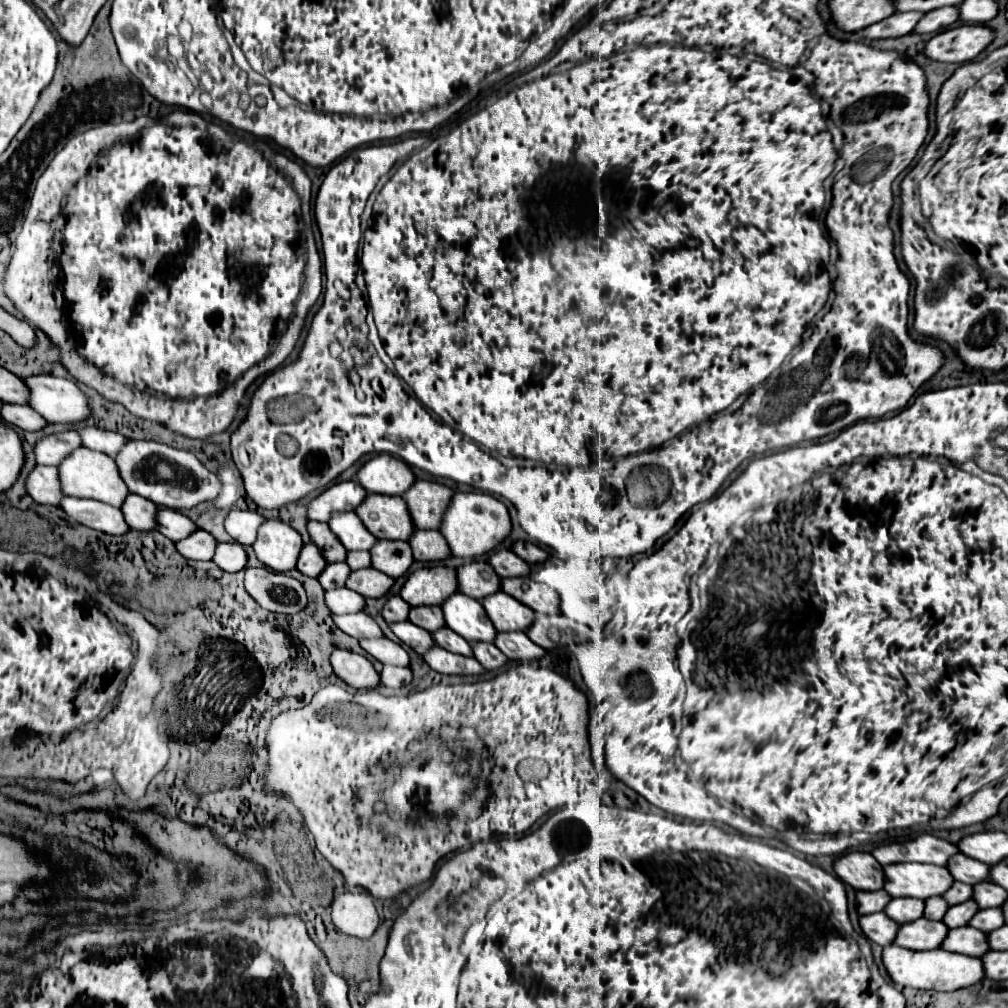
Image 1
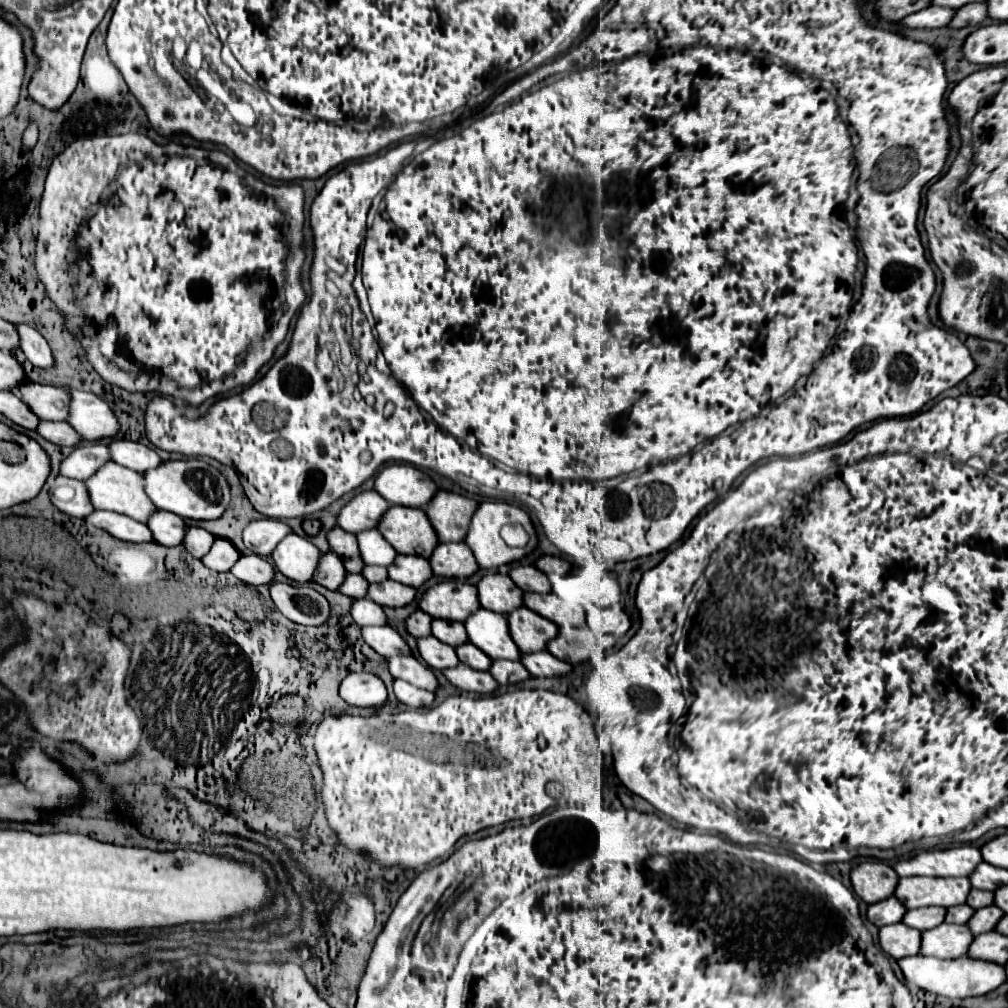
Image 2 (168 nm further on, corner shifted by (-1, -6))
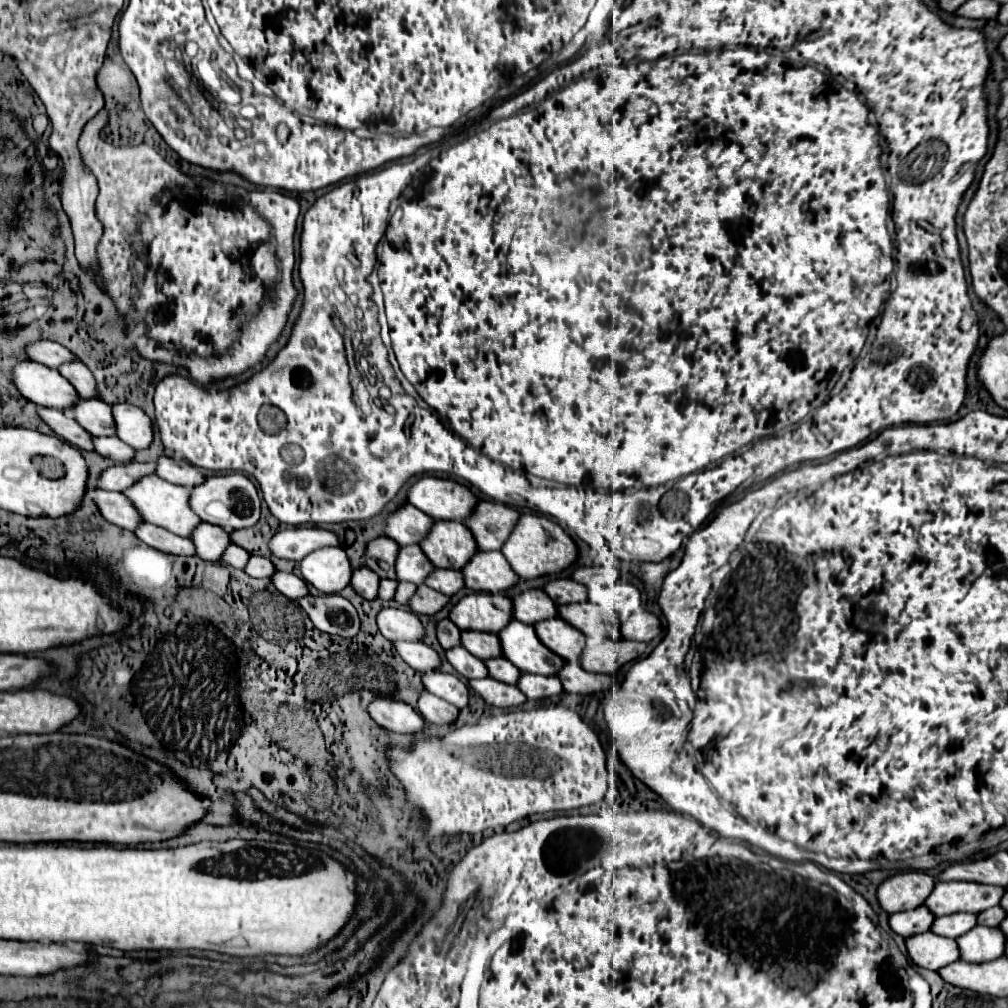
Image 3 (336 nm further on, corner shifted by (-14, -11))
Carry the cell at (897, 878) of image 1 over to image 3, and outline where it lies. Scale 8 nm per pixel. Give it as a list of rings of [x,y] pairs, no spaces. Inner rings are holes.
[[[949,881],[937,883],[931,895],[925,901],[925,907],[935,915],[951,915],[957,911],[965,913],[981,913],[989,907],[995,907],[1005,893],[1003,887],[983,885],[983,883],[967,883],[967,881]]]

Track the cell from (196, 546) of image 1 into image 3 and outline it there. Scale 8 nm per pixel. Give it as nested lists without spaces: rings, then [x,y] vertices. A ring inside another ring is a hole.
[[[251,555],[249,561],[247,561],[247,565],[243,567],[243,571],[245,571],[249,577],[259,577],[259,579],[263,579],[263,577],[269,577],[269,575],[275,571],[275,567],[273,567],[273,563],[271,563],[269,559]]]

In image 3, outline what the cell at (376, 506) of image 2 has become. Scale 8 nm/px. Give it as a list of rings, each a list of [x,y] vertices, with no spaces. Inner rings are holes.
[[[401,505],[385,517],[385,537],[401,545],[419,543],[433,525],[433,519],[413,505]]]

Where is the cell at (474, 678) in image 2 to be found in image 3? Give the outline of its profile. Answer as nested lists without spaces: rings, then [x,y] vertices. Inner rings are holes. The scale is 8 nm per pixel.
[[[491,677],[471,679],[469,687],[475,693],[479,693],[485,699],[485,703],[489,703],[493,707],[517,707],[527,699],[515,685],[507,685],[497,679],[491,679]]]

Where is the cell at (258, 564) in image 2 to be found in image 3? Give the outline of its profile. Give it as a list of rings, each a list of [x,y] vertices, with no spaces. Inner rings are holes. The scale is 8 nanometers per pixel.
[[[275,571],[269,579],[273,581],[275,589],[277,589],[279,593],[283,593],[285,597],[289,597],[289,599],[299,599],[299,597],[303,597],[303,595],[309,593],[309,591],[307,591],[307,583],[305,583],[301,577],[293,575],[293,573]]]

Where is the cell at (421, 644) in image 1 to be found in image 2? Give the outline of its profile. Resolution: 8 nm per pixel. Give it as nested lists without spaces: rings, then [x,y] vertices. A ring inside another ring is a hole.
[[[420,638],[418,640],[418,650],[426,664],[434,670],[444,670],[444,668],[454,668],[460,664],[456,650],[448,644],[442,644],[438,638]]]

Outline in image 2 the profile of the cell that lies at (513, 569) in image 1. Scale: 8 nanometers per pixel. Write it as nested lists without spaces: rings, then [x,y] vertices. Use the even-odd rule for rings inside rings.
[[[518,566],[510,572],[510,578],[516,586],[520,586],[524,592],[538,592],[548,594],[552,590],[552,584],[544,572],[540,572],[536,566]]]

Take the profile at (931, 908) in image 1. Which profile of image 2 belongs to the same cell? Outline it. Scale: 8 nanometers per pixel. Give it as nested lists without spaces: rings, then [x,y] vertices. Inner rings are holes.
[[[968,904],[954,906],[954,908],[948,908],[946,922],[952,922],[952,924],[966,924],[966,922],[972,918],[972,914],[974,914],[974,910],[972,910]]]

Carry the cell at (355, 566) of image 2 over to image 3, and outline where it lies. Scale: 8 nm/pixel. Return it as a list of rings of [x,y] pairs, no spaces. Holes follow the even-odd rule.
[[[377,537],[365,547],[365,567],[381,579],[395,579],[395,557],[399,545],[389,537]]]

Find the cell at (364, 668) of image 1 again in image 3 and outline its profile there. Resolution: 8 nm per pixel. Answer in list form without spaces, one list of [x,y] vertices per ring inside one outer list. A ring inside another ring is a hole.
[[[375,697],[369,707],[369,715],[379,723],[381,727],[395,731],[395,733],[421,733],[423,731],[423,719],[421,715],[407,703],[399,699],[383,699]]]

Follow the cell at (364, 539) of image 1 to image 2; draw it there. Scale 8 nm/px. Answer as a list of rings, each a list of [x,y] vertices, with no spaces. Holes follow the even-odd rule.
[[[364,530],[356,534],[360,552],[366,564],[376,564],[376,566],[390,566],[398,552],[392,548],[392,544],[378,532],[378,530]]]

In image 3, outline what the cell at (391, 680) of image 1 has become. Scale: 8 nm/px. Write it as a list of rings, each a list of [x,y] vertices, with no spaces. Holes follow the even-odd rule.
[[[423,691],[423,695],[419,697],[417,701],[417,707],[419,707],[419,713],[431,721],[431,723],[437,723],[437,725],[451,725],[455,719],[457,719],[457,713],[459,709],[427,691]]]

